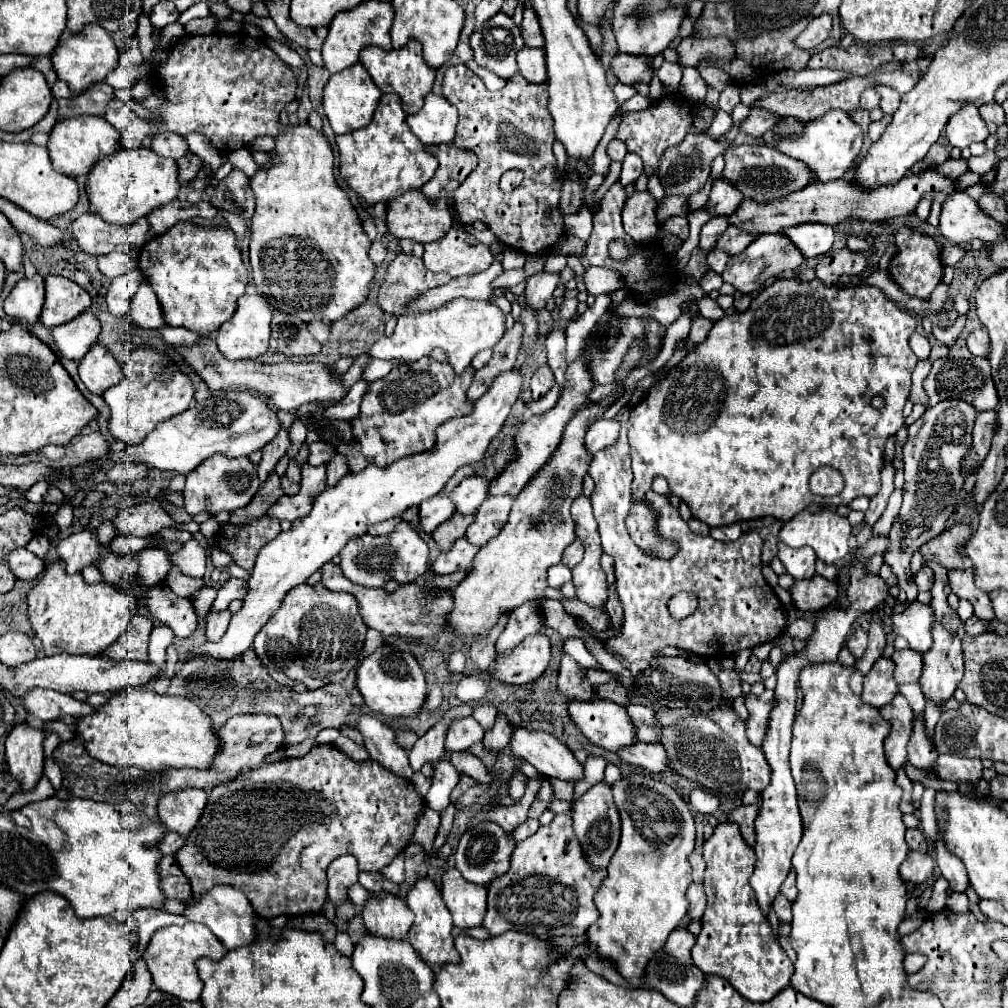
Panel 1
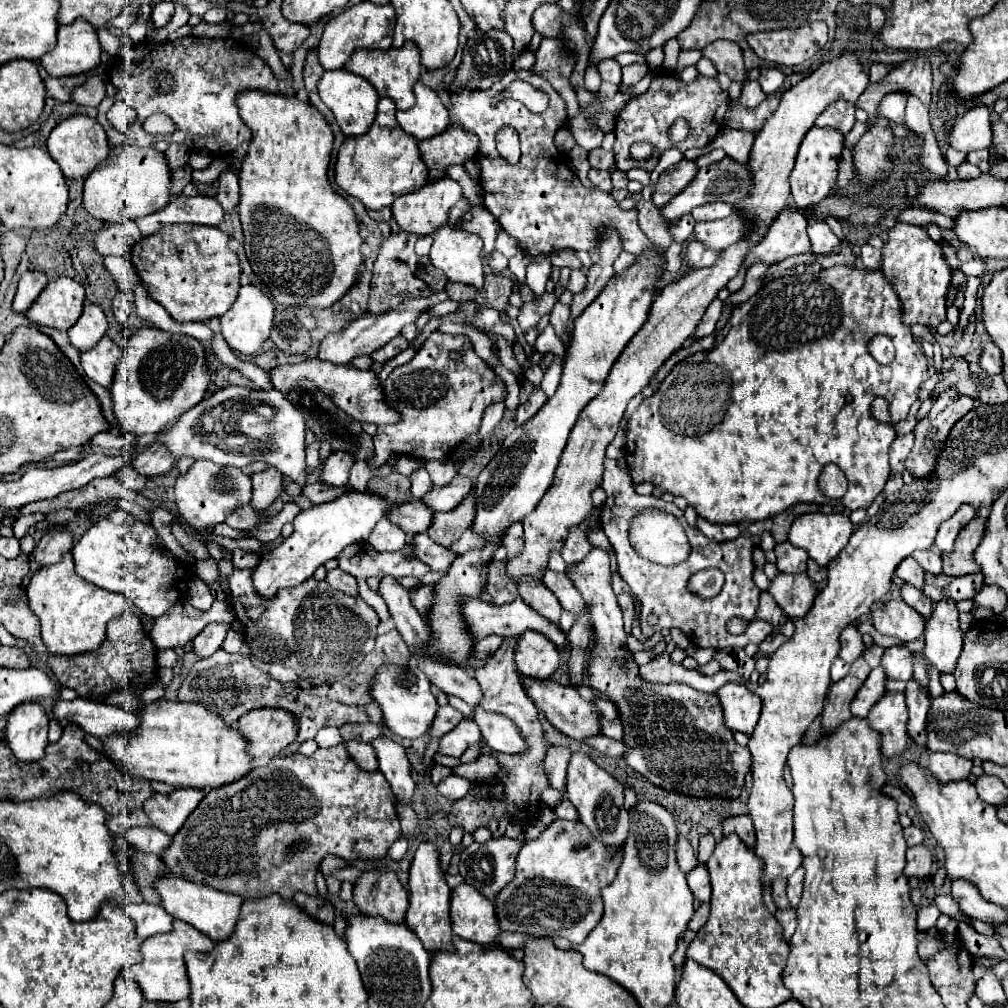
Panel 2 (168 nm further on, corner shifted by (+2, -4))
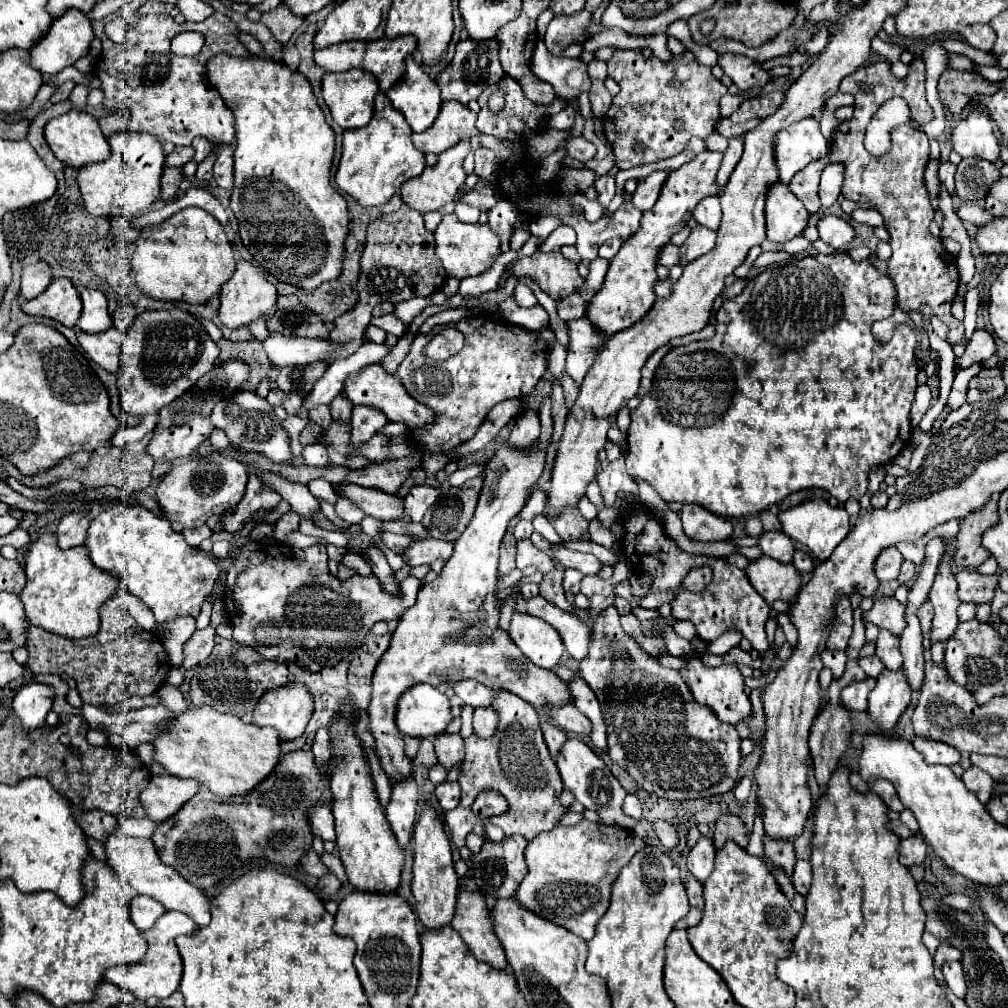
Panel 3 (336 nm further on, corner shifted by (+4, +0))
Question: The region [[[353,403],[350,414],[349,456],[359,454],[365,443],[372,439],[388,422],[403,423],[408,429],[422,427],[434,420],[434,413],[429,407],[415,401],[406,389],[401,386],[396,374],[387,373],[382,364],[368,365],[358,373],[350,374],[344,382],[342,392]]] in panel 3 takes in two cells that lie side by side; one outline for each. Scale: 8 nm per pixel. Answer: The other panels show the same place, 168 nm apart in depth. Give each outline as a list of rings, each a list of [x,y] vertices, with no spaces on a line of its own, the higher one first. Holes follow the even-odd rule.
[[[380,363],[363,367],[358,373],[346,377],[342,393],[345,395],[344,397],[347,397],[353,403],[354,407],[373,407],[374,410],[382,411],[388,422],[403,423],[411,430],[429,424],[434,420],[432,410],[415,401],[401,386],[396,374],[387,373]]]
[[[353,406],[349,420],[349,456],[359,454],[365,443],[368,443],[369,439],[372,439],[373,435],[376,435],[388,423],[382,411],[366,406]]]

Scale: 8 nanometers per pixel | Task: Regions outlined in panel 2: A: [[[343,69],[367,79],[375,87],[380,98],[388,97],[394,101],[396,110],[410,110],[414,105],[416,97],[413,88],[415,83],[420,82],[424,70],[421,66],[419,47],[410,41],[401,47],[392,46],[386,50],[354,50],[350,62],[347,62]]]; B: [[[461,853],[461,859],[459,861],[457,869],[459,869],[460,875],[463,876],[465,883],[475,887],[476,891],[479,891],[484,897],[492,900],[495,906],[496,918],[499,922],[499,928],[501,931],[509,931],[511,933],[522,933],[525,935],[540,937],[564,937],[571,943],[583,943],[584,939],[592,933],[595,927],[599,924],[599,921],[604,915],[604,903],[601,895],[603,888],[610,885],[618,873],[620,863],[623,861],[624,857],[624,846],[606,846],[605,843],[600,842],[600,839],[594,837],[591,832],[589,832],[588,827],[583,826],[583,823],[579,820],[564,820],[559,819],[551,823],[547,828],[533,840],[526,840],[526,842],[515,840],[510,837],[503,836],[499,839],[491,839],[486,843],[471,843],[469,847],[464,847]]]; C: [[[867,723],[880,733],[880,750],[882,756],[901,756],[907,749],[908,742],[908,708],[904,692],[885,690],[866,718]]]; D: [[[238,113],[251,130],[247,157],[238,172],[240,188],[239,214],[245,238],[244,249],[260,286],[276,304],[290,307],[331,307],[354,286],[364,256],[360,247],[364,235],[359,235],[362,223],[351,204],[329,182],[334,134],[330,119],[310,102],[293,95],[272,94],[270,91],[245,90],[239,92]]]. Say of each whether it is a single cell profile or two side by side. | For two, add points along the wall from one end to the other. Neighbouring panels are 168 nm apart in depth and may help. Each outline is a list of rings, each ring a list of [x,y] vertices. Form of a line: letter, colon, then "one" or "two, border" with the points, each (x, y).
A: one
B: two, border (524, 842), (515, 857), (514, 876), (493, 900)
C: one
D: one

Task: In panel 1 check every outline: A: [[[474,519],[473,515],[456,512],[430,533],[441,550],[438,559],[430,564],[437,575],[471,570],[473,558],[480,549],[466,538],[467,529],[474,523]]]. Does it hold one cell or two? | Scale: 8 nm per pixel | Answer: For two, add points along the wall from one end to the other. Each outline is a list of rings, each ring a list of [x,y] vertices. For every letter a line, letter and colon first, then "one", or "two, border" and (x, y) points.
A: two, border (465, 536), (461, 536), (448, 550), (441, 552)

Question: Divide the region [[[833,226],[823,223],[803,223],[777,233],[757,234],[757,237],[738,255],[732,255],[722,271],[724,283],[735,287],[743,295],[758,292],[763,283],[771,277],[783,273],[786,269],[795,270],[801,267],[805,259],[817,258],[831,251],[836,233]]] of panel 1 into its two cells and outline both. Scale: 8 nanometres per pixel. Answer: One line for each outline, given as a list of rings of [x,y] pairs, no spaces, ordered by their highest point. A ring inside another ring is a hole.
[[[803,223],[781,230],[780,234],[785,235],[793,245],[797,246],[804,259],[811,259],[819,255],[824,256],[831,251],[836,240],[833,229],[833,226],[823,223]]]
[[[777,233],[757,234],[757,237],[738,255],[732,255],[729,262],[722,271],[721,277],[724,283],[728,283],[735,287],[735,291],[743,293],[743,295],[752,295],[758,292],[763,283],[771,277],[783,273],[786,269],[795,270],[801,267],[805,259],[801,255],[801,251],[797,250],[797,246],[793,245],[789,239]]]

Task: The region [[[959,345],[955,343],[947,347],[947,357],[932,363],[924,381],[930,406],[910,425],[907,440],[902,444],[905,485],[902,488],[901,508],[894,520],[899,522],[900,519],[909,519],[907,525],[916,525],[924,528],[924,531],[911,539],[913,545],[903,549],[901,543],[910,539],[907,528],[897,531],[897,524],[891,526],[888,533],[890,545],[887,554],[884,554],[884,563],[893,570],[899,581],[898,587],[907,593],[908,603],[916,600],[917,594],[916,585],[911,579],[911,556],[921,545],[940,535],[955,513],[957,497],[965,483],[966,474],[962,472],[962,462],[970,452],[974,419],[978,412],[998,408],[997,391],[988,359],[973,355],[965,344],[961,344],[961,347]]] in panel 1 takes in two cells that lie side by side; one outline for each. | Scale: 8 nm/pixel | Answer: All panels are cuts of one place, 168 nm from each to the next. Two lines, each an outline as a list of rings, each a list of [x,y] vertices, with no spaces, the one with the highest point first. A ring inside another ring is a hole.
[[[955,343],[947,347],[948,355],[932,363],[929,375],[925,378],[924,389],[930,406],[940,401],[961,399],[975,407],[976,411],[992,411],[998,408],[998,396],[993,383],[990,363],[986,357],[978,357],[969,352],[965,344]]]
[[[961,399],[940,401],[938,405],[928,406],[921,417],[910,425],[907,440],[905,444],[902,444],[905,485],[902,488],[901,508],[894,520],[899,522],[900,519],[909,519],[907,525],[916,525],[916,527],[924,528],[924,531],[911,539],[913,545],[903,549],[901,543],[905,539],[910,539],[907,528],[897,531],[897,524],[891,526],[888,533],[890,545],[887,554],[884,554],[884,563],[893,570],[899,581],[898,587],[907,593],[908,603],[916,600],[917,594],[916,585],[911,579],[912,569],[909,566],[911,556],[921,545],[940,535],[955,513],[957,497],[963,489],[966,478],[966,474],[962,472],[962,462],[970,452],[971,433],[977,415],[978,411],[975,407]]]

